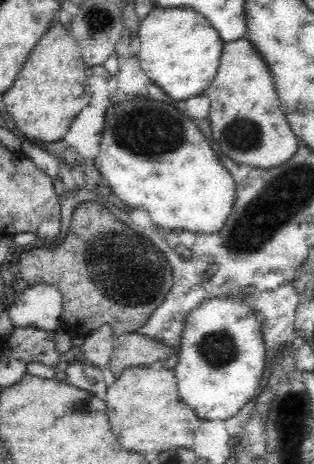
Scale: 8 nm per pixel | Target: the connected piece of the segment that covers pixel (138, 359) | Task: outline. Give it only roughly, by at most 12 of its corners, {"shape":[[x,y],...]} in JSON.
{"shape":[[137,331],[116,342],[108,368],[168,361],[177,350]]}

